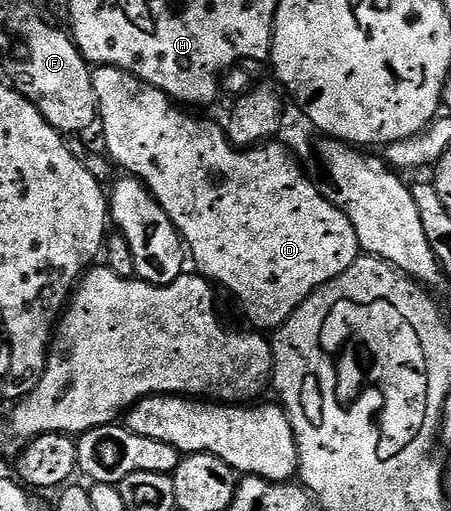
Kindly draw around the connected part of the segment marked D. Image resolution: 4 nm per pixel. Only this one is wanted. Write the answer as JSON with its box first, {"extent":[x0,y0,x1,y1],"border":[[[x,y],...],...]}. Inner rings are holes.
{"extent":[93,65,361,330],"border":[[[112,65],[98,66],[93,72],[93,87],[97,91],[99,100],[98,120],[103,121],[103,141],[107,144],[105,150],[106,156],[110,158],[116,166],[119,165],[124,170],[124,174],[130,175],[143,182],[147,189],[155,197],[155,202],[169,215],[169,219],[179,229],[179,235],[183,238],[186,248],[195,256],[195,261],[200,265],[202,276],[210,279],[212,282],[224,285],[227,289],[232,289],[239,296],[239,301],[243,304],[243,309],[247,312],[247,317],[260,330],[271,329],[278,330],[305,303],[309,295],[313,295],[322,285],[329,283],[337,275],[352,265],[360,257],[361,250],[359,240],[355,234],[353,223],[333,203],[329,203],[324,197],[322,188],[318,184],[314,185],[309,178],[303,174],[303,169],[296,156],[280,143],[264,143],[249,149],[240,149],[231,144],[228,139],[224,126],[214,125],[211,121],[202,121],[199,117],[190,117],[186,108],[180,107],[171,98],[166,97],[157,87],[137,79],[131,73],[121,71]]]}

